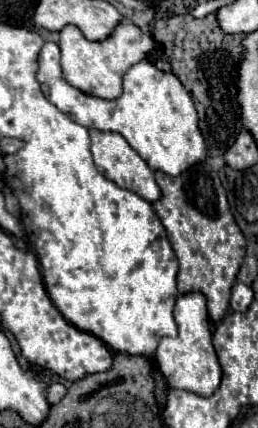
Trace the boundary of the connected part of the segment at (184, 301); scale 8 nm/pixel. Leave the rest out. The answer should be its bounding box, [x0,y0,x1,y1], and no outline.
[157,293,221,397]

